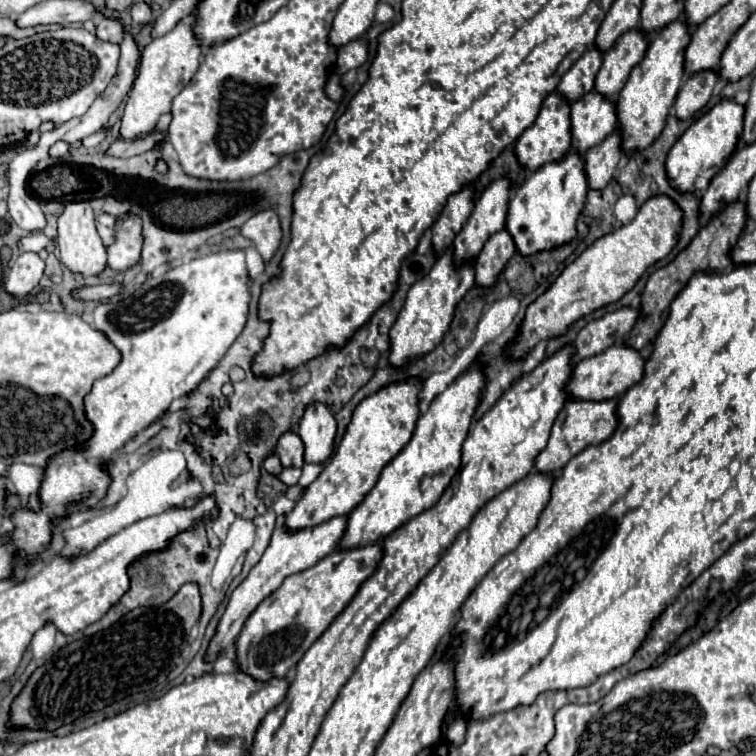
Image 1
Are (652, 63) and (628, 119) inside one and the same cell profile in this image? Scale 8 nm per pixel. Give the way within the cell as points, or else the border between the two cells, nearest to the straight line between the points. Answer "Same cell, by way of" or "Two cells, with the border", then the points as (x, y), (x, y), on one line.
Same cell, by way of (652, 74), (640, 86), (628, 100)

